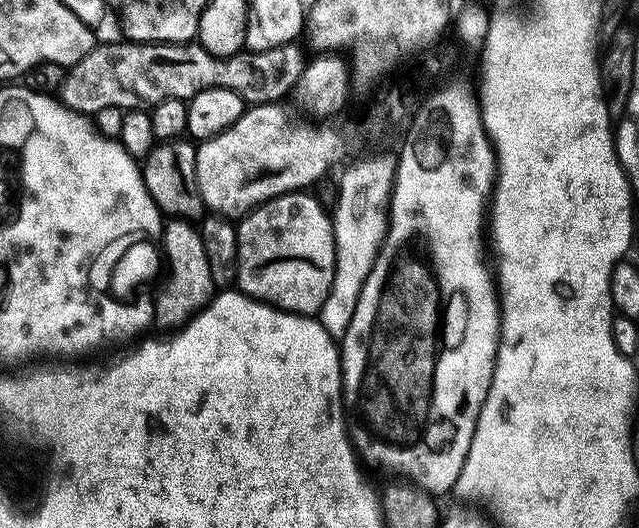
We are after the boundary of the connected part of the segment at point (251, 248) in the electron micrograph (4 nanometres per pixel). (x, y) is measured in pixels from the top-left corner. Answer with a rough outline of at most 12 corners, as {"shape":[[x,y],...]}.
{"shape":[[311,192],[238,219],[237,286],[318,315],[335,223]]}

